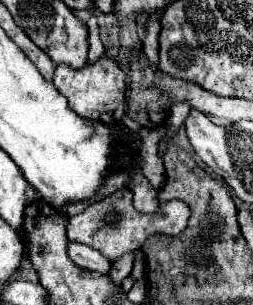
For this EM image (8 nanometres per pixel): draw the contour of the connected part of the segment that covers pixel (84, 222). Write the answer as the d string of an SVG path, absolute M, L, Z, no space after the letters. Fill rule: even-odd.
M117 189L111 199L103 199L99 203L89 203L89 207L71 217L69 225L67 225L67 237L71 241L79 241L85 243L93 249L99 249L109 261L115 261L117 257L129 253L129 251L137 251L143 247L145 239L149 235L179 235L189 219L191 211L183 201L167 201L167 203L159 203L155 213L141 213L133 207L133 191L131 189ZM107 211L115 211L115 223L103 223L103 219L107 217Z

